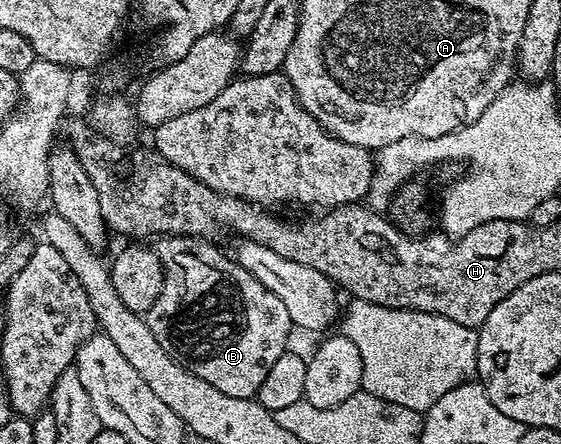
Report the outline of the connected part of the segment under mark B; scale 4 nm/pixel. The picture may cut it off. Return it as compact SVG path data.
M165 236L157 244L160 245L155 245L154 251L164 266L164 285L150 313L154 338L158 338L158 343L162 345L162 350L166 350L166 354L173 356L179 364L186 366L194 374L198 374L198 378L206 378L206 382L210 382L210 386L218 386L218 390L222 390L222 394L230 394L230 398L253 399L257 395L259 387L262 386L262 382L270 373L270 368L274 366L274 362L277 362L289 347L288 335L294 332L294 325L290 314L286 314L286 306L282 306L281 300L274 298L274 294L270 294L270 290L266 290L266 286L262 286L262 282L258 282L258 278L254 278L244 267L237 264L229 253L227 256L226 253L219 252L212 245L215 243L209 242L207 239L194 236Z

